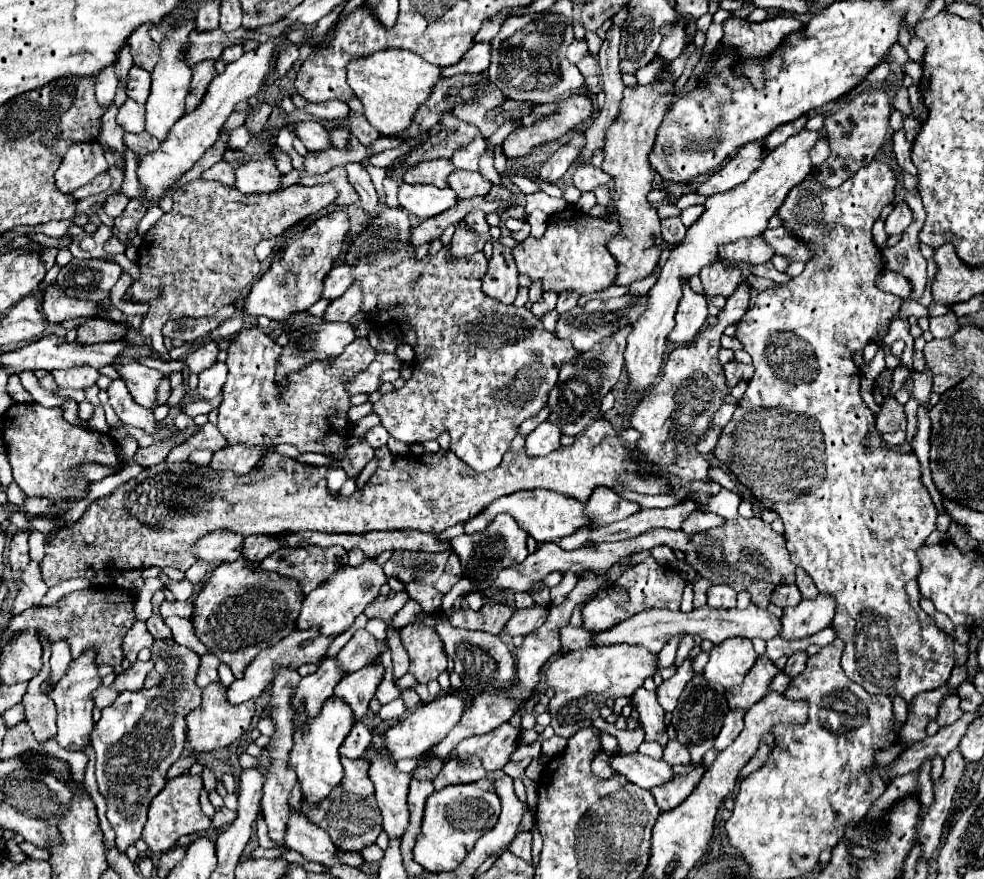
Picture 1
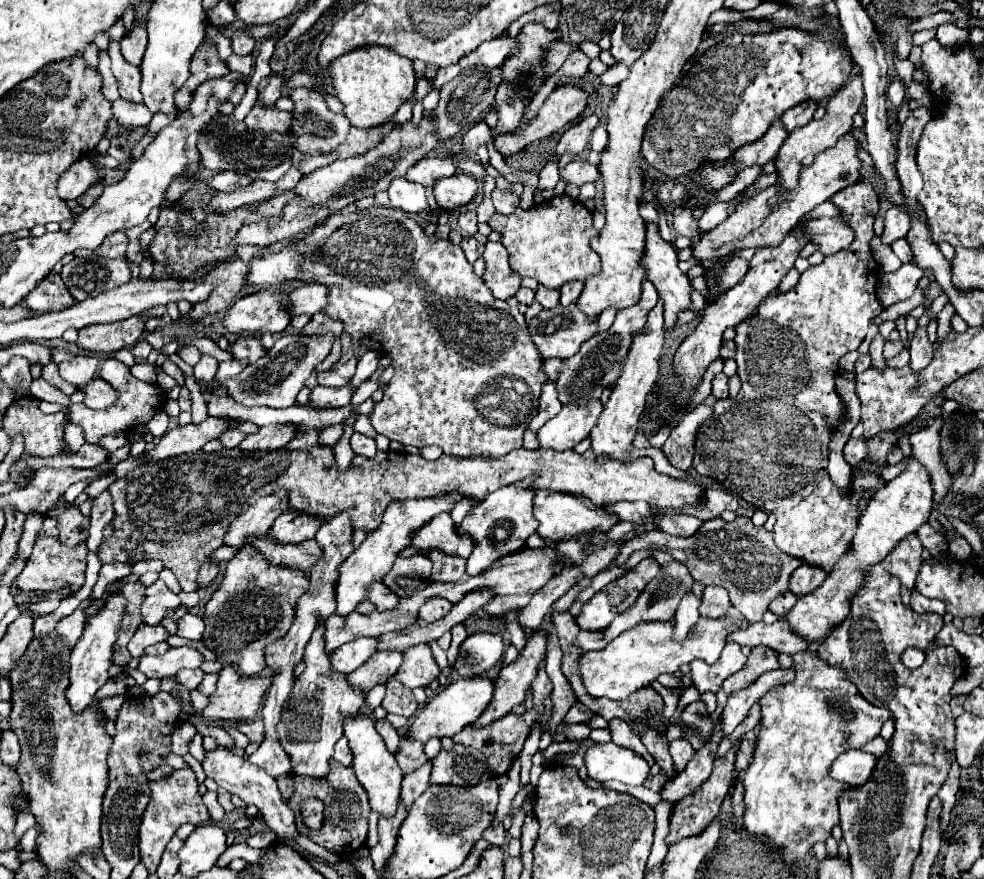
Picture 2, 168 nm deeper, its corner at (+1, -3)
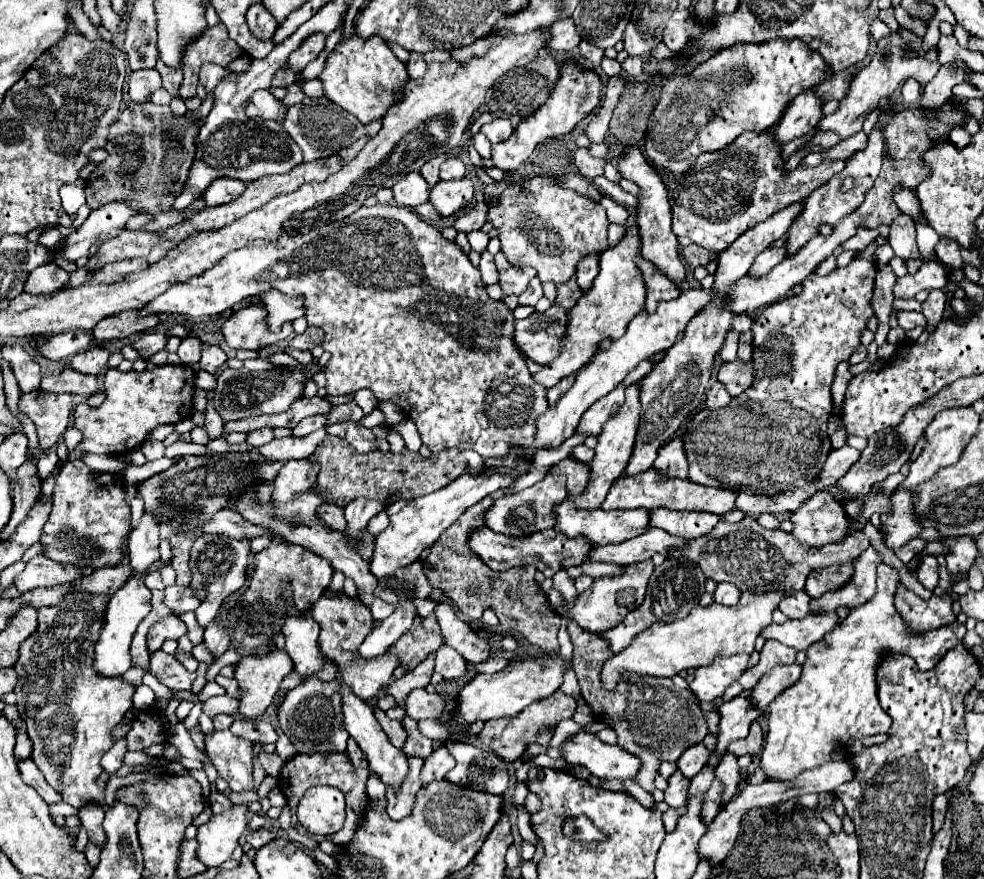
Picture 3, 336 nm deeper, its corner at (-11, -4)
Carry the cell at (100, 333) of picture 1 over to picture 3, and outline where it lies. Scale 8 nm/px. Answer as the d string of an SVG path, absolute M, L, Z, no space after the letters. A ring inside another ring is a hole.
M130 310L130 312L122 312L122 314L108 316L108 318L100 320L94 326L92 334L94 334L94 340L98 344L102 344L102 342L120 340L120 338L128 338L128 336L134 336L134 334L148 332L158 322L160 320L156 316L138 316L136 310Z

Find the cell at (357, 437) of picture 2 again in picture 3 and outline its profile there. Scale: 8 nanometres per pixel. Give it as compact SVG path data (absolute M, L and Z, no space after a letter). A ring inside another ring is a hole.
M340 422L340 424L332 424L326 428L328 434L332 436L338 436L338 438L344 438L348 440L360 454L366 454L366 452L372 452L372 450L378 450L378 442L376 442L376 436L372 430L356 424L356 422Z

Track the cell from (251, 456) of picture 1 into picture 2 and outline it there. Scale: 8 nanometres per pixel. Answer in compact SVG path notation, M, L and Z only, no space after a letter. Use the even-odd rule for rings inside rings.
M282 423L282 425L266 425L260 427L256 435L248 435L244 439L244 445L238 449L282 449L288 445L288 441L296 435L298 425L294 423Z

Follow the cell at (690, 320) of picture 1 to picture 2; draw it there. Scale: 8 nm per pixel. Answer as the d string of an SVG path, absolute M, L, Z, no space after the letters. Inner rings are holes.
M646 223L646 245L644 245L644 255L640 259L640 265L644 267L648 281L652 281L652 285L658 289L658 295L662 299L664 305L664 327L672 329L676 325L676 315L678 311L684 311L690 307L692 299L690 299L690 279L686 277L686 273L680 271L678 267L678 255L676 249L672 247L672 243L664 241L658 233L658 227L654 223Z

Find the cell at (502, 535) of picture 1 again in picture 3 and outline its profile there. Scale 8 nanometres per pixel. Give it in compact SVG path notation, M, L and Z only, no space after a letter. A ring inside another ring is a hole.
M546 474L542 482L534 484L532 488L526 488L518 494L512 496L504 496L500 500L496 500L486 512L484 512L484 524L492 530L492 532L500 532L506 536L528 536L536 530L546 530L546 528L554 528L554 516L552 516L552 508L554 504L562 502L566 498L566 478L562 474L554 476L554 474Z

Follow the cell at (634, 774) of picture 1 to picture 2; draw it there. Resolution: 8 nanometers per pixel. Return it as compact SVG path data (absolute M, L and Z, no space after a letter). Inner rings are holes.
M594 743L584 755L588 777L596 781L618 779L626 785L642 785L648 779L650 765L626 747L614 743Z

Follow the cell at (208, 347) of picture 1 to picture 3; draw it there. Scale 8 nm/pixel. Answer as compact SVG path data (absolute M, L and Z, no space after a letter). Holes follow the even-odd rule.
M186 336L178 348L178 356L184 364L200 360L200 340L196 336Z

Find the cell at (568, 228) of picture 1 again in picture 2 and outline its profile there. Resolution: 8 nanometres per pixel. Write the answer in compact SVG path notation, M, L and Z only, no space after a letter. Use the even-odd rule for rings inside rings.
M558 195L534 205L532 209L516 209L510 215L494 213L488 219L492 231L500 233L500 243L508 251L510 267L522 277L534 277L540 285L560 289L566 281L586 281L600 271L600 259L590 249L590 239L598 233L592 225L592 211L578 199Z

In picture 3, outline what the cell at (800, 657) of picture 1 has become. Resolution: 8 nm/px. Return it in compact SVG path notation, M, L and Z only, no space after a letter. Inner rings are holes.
M792 664L792 666L776 666L770 672L766 672L760 682L752 688L750 702L758 710L766 710L768 704L784 692L788 686L794 686L802 674L802 666Z

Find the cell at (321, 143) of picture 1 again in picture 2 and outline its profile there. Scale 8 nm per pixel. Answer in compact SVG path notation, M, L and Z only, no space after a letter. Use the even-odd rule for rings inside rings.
M256 99L254 107L246 115L244 123L252 131L264 131L264 133L284 133L288 135L288 121L292 121L292 113L280 111L274 105L264 105L260 99Z

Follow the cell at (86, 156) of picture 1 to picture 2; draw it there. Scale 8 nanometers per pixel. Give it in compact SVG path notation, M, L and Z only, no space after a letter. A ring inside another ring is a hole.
M80 157L80 161L64 173L64 179L58 181L58 193L62 199L78 199L92 183L96 183L96 169L86 157Z

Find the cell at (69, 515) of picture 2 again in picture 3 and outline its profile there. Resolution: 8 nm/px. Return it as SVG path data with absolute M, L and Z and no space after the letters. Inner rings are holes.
M72 460L62 466L56 486L50 518L44 526L40 542L44 544L44 554L56 562L74 562L78 566L106 568L116 566L122 560L122 542L130 530L130 506L124 502L124 488L120 486L122 478L110 472L92 472L82 460Z

